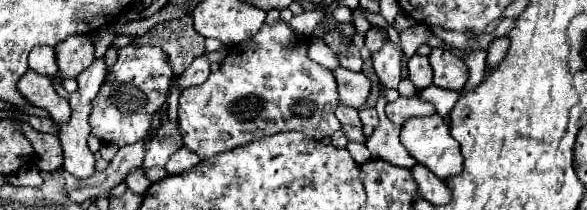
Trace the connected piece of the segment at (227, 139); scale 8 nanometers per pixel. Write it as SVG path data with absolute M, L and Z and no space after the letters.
M278 19L276 23L266 23L246 43L248 47L230 47L228 57L220 63L220 69L216 73L210 73L210 77L202 85L190 87L180 95L178 127L184 139L184 147L194 151L200 159L210 159L216 153L246 145L254 139L280 131L300 131L306 137L320 141L342 127L334 115L336 107L340 105L336 79L328 69L308 57L308 37L296 35L288 21Z

